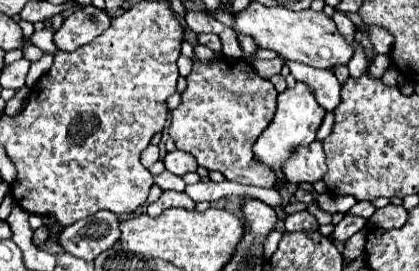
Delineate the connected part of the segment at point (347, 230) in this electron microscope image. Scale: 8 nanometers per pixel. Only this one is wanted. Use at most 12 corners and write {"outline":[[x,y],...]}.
{"outline":[[345,214],[331,238],[345,242],[363,230],[365,218]]}

